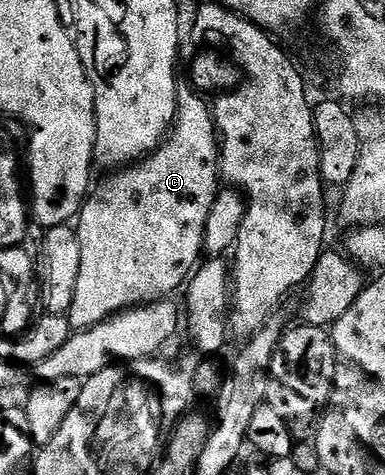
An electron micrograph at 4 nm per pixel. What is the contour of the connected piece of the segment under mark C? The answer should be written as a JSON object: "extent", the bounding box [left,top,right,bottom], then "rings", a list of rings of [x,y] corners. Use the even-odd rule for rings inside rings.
{"extent":[66,91,222,330],"rings":[[[195,91],[187,92],[177,92],[176,123],[164,144],[143,161],[109,172],[108,178],[89,192],[80,209],[74,228],[82,247],[82,267],[78,287],[74,287],[74,303],[66,314],[73,330],[89,329],[125,309],[167,298],[191,278],[201,260],[206,219],[222,188],[220,143],[208,102]]]}

